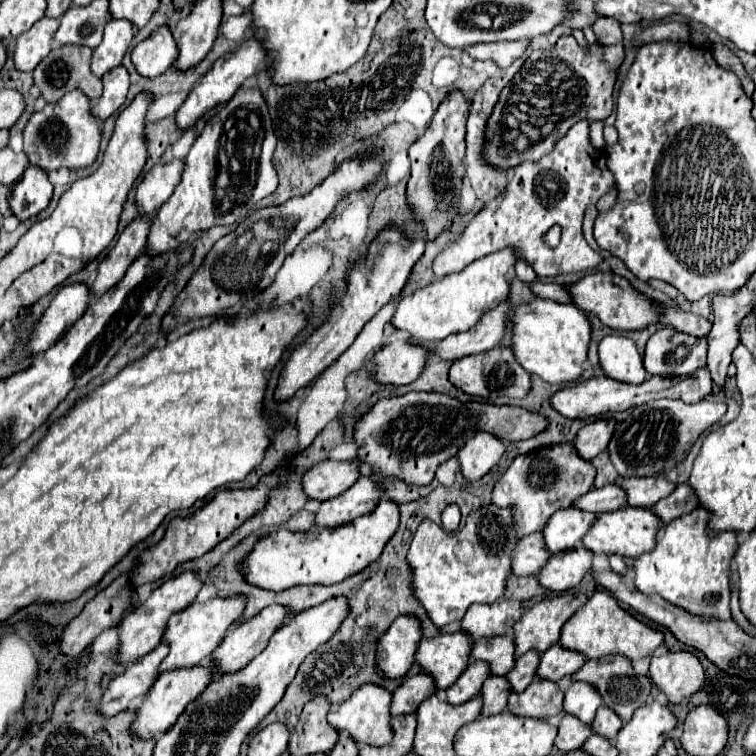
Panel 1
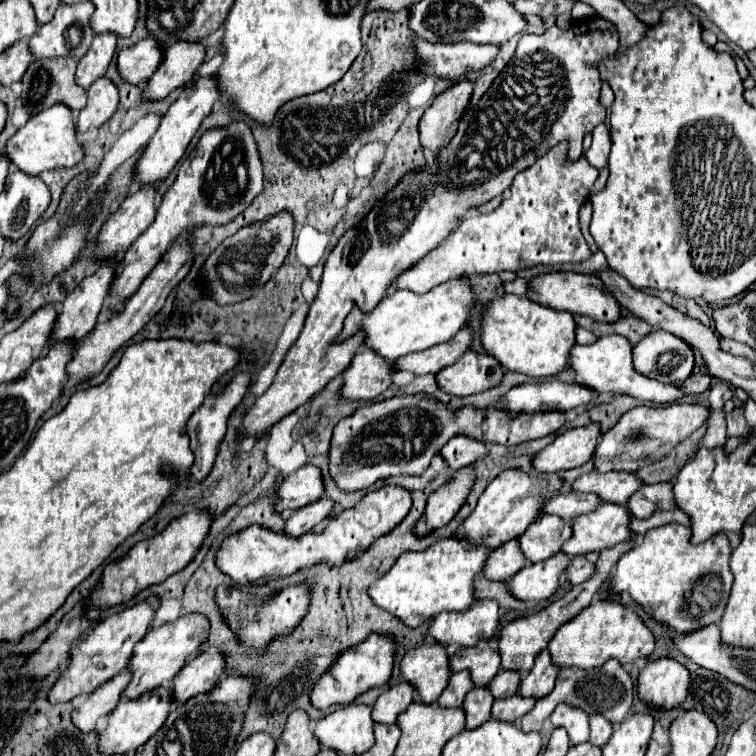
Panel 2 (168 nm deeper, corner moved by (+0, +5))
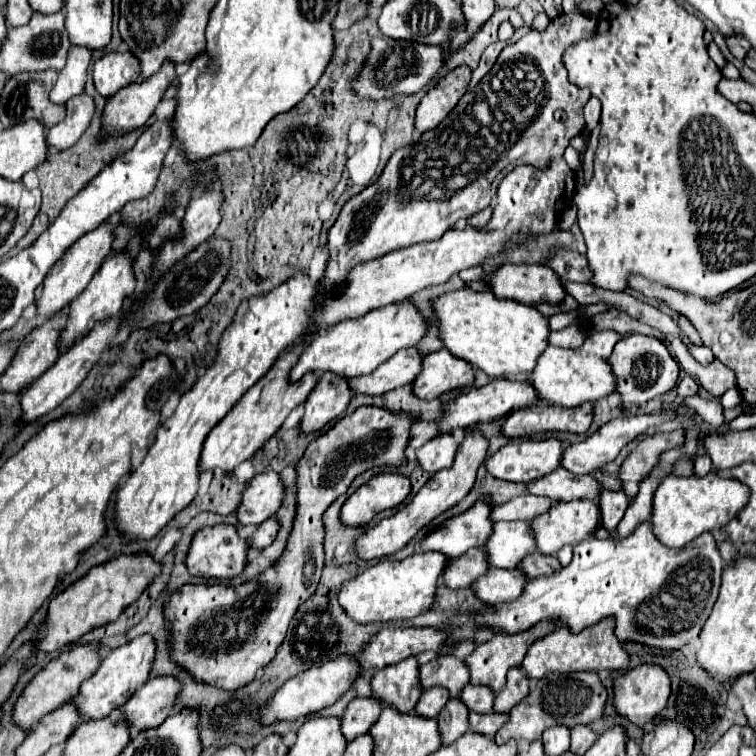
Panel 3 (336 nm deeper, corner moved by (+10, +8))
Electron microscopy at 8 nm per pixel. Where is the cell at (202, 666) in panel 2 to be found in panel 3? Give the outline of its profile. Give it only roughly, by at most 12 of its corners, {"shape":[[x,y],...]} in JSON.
{"shape":[[149,679],[123,707],[133,735],[175,713],[181,681]]}

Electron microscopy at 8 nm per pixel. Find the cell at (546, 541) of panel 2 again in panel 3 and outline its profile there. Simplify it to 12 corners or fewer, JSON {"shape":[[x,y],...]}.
{"shape":[[529,521],[493,525],[491,567],[515,569],[537,551]]}

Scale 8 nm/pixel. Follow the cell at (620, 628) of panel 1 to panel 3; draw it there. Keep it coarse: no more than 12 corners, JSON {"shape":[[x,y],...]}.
{"shape":[[615,619],[537,639],[521,667],[547,673],[627,669]]}

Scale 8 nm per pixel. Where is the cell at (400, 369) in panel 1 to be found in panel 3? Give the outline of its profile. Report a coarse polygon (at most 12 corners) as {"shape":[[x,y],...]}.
{"shape":[[321,373],[307,397],[301,429],[323,429],[355,393],[347,377]]}

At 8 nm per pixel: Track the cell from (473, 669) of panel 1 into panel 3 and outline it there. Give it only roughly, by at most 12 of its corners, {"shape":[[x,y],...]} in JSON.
{"shape":[[441,687],[427,689],[415,707],[417,715],[437,717],[449,699]]}

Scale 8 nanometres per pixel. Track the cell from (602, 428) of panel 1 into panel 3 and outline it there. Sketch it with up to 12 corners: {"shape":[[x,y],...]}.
{"shape":[[511,441],[485,461],[505,481],[529,483],[561,467],[565,443]]}

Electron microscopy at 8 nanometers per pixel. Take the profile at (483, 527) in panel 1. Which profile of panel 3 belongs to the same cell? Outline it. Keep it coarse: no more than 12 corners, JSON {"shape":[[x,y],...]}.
{"shape":[[383,559],[345,581],[359,623],[407,621],[435,603],[449,559]]}

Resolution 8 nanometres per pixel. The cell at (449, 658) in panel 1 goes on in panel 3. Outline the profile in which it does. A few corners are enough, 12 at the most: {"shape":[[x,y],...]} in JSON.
{"shape":[[417,657],[375,671],[375,697],[401,713],[423,695]]}

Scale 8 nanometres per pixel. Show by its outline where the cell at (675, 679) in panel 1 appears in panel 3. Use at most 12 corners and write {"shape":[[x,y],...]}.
{"shape":[[637,665],[613,681],[615,709],[635,725],[667,705],[661,665]]}

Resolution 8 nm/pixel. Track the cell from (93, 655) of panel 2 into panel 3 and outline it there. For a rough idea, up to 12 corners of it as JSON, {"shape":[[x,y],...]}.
{"shape":[[101,645],[51,659],[15,703],[29,731],[71,701],[101,665]]}

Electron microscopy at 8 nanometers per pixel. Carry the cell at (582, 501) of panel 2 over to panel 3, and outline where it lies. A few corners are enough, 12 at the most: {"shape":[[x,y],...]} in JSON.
{"shape":[[521,495],[491,513],[493,521],[531,521],[555,501]]}

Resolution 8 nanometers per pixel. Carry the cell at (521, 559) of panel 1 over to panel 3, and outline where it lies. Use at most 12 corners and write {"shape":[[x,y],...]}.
{"shape":[[483,547],[453,559],[443,573],[451,589],[471,587],[489,571]]}

